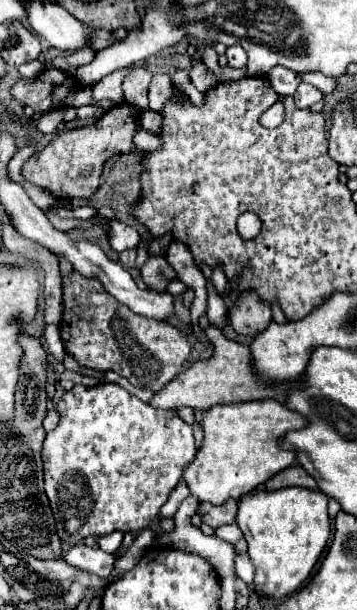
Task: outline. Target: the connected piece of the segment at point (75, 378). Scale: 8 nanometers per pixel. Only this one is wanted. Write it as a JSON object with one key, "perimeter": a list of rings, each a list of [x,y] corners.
{"perimeter":[[[63,371],[61,375],[61,387],[63,389],[73,389],[75,385],[97,385],[99,379],[97,377],[89,377],[83,373],[75,373],[75,371]]]}

